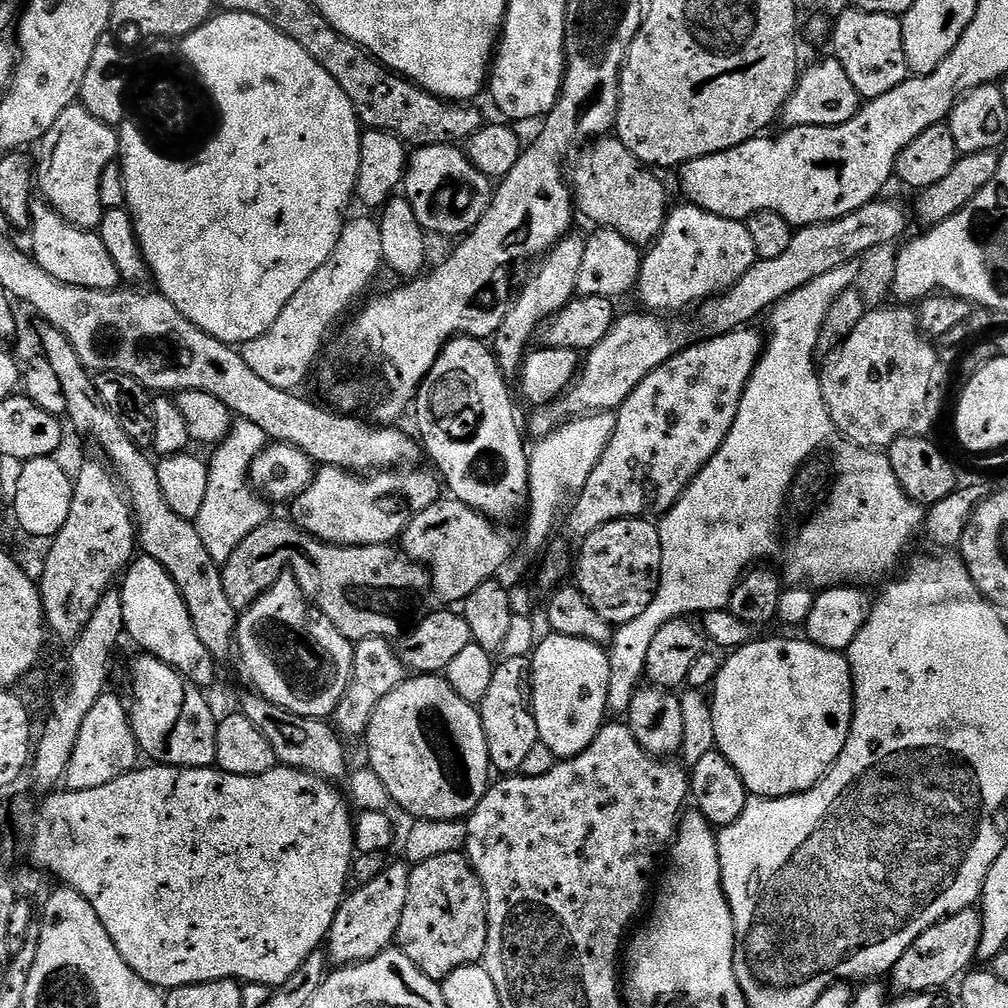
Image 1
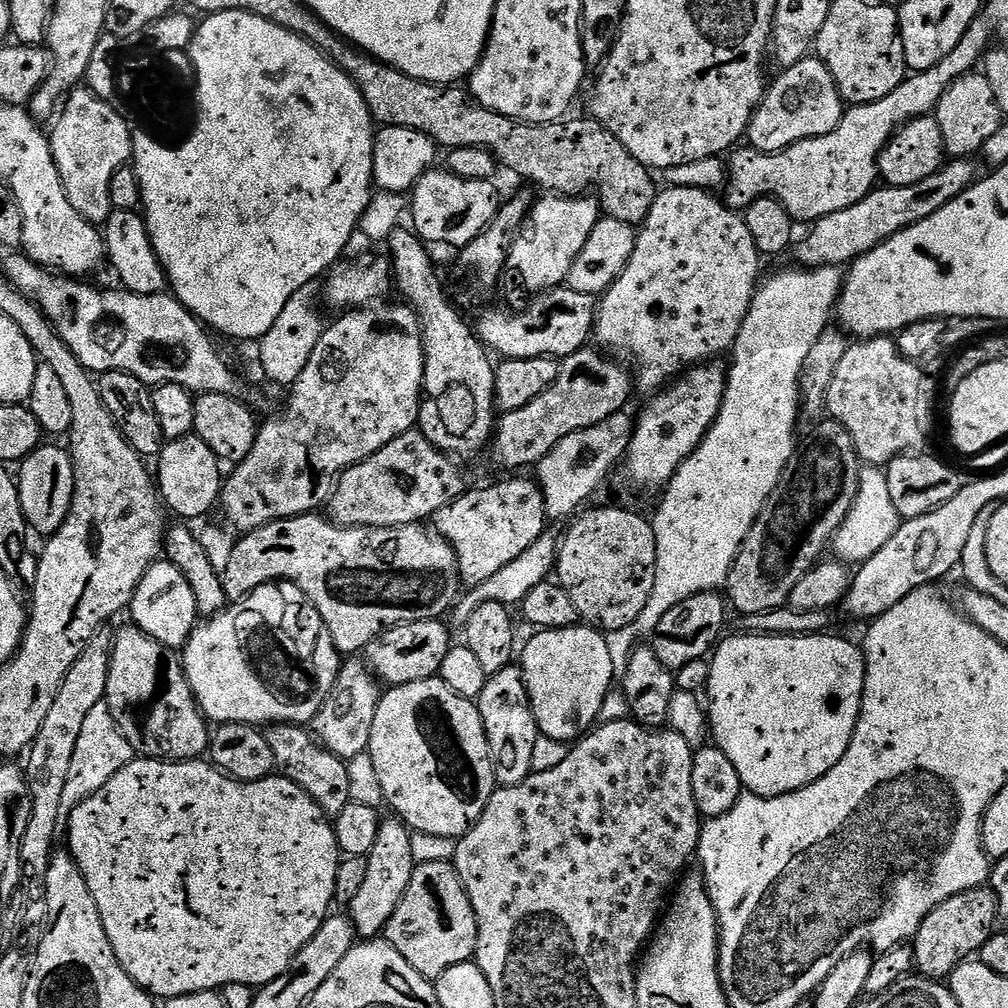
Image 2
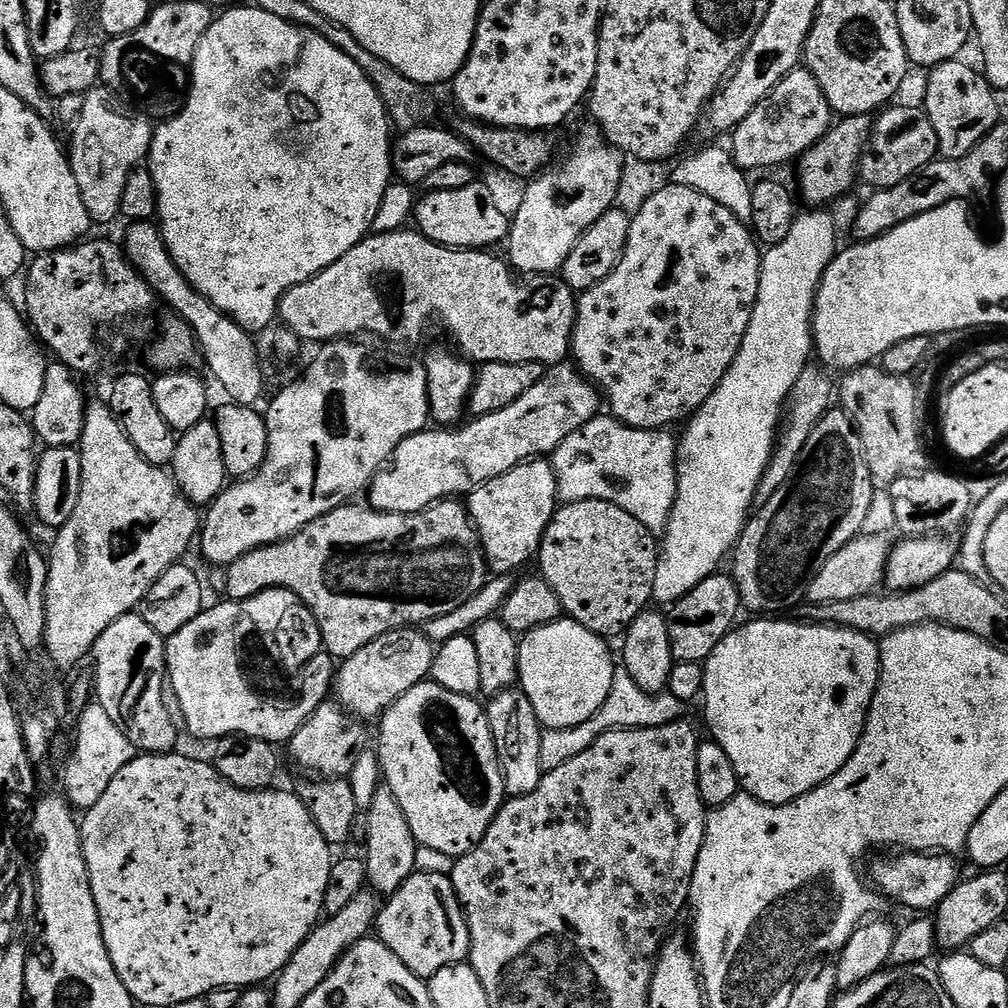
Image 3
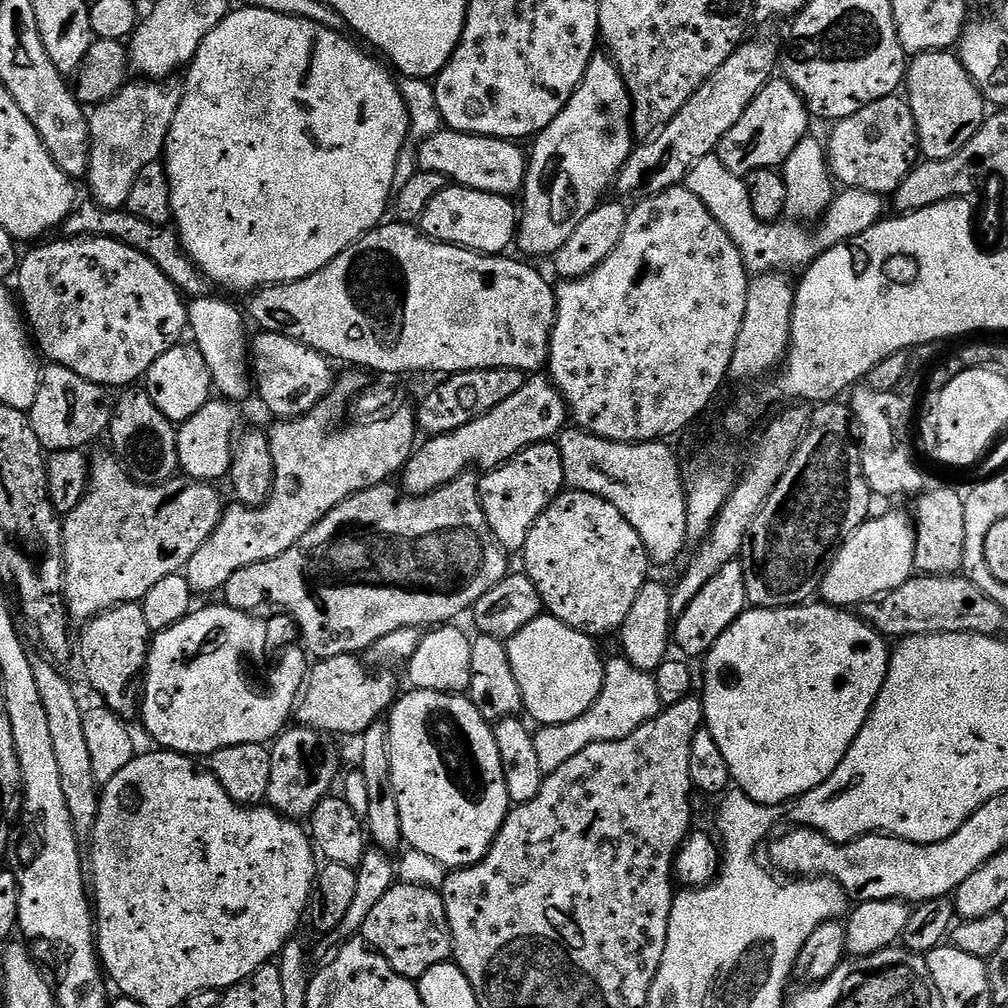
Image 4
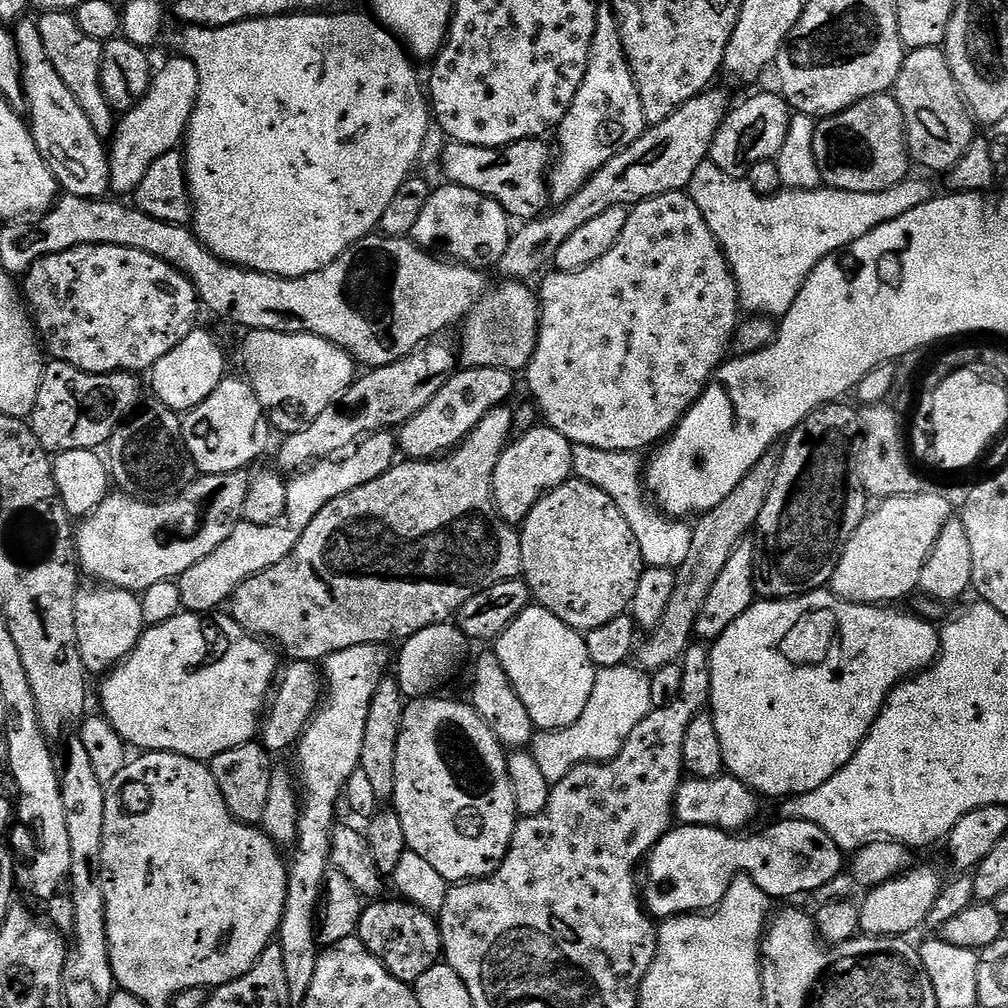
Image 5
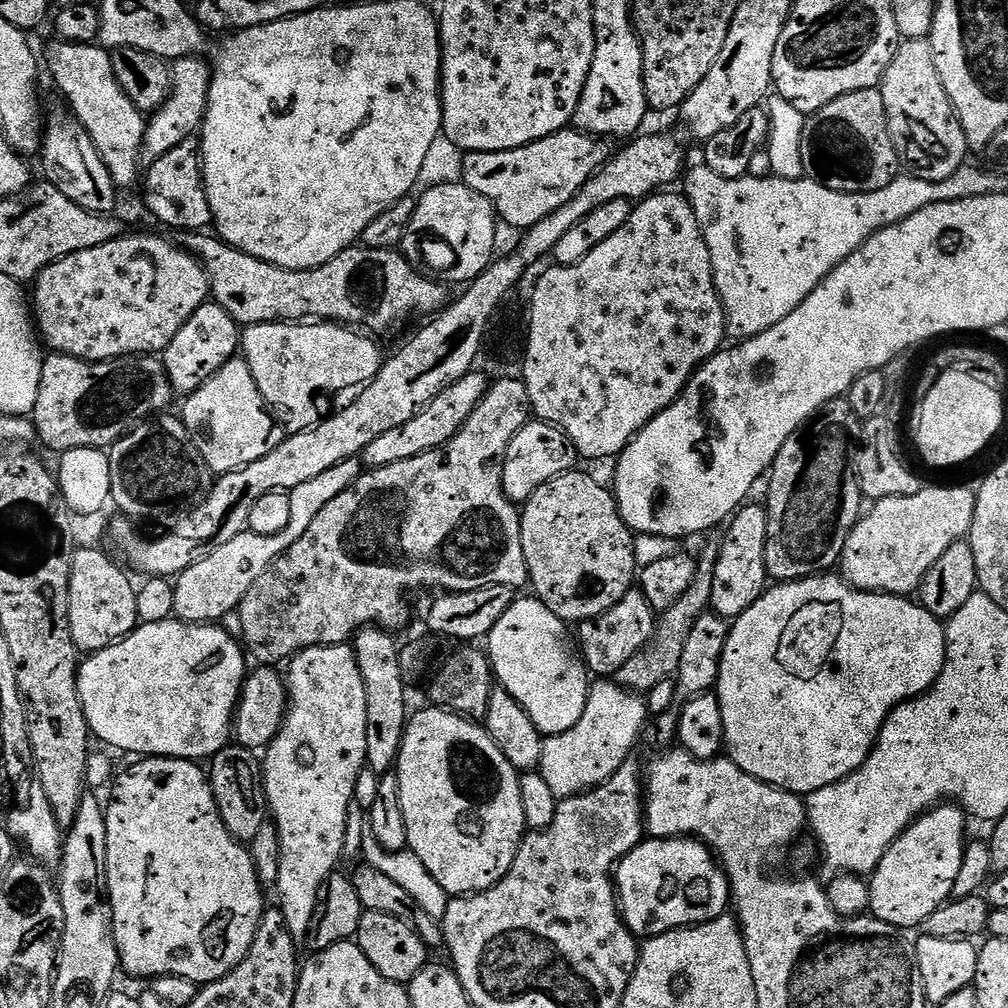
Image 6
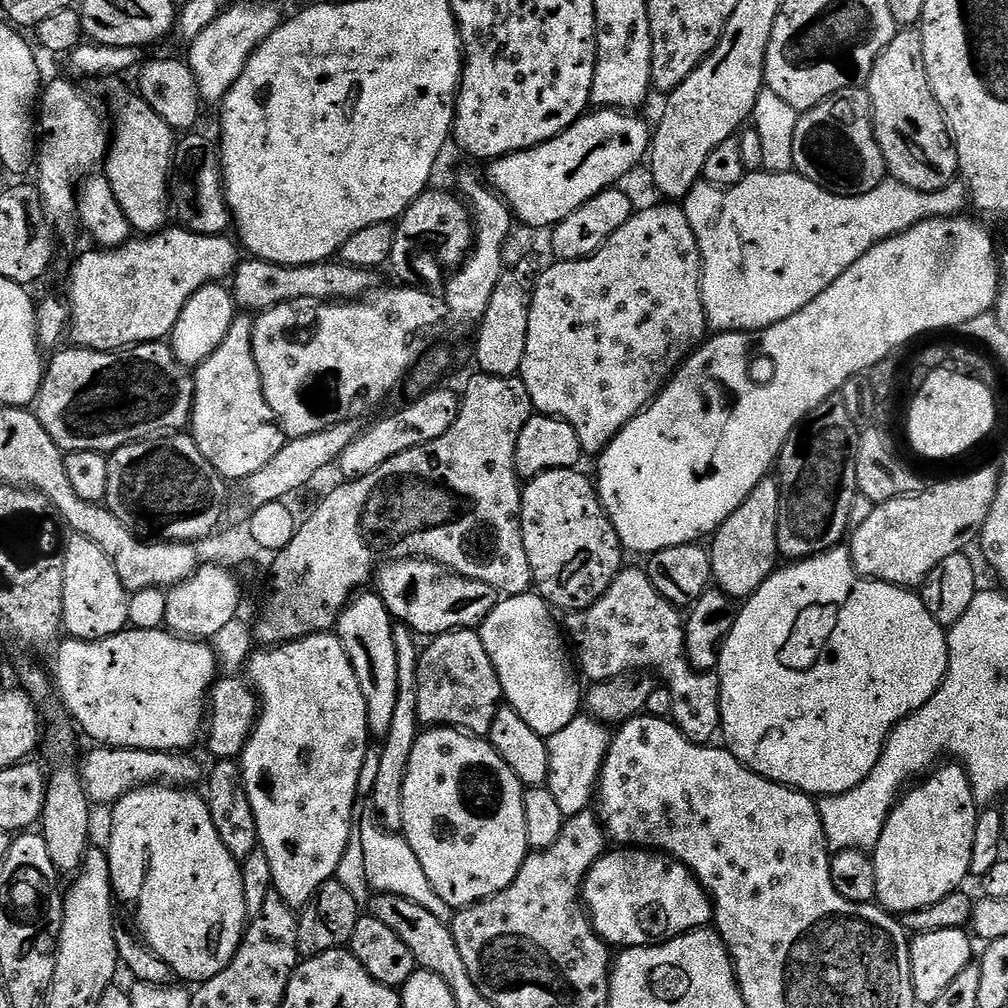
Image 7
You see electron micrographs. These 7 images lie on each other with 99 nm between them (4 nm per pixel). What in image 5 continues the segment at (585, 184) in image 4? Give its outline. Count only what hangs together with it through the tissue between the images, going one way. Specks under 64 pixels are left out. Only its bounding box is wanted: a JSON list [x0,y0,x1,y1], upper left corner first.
[548,3,646,205]

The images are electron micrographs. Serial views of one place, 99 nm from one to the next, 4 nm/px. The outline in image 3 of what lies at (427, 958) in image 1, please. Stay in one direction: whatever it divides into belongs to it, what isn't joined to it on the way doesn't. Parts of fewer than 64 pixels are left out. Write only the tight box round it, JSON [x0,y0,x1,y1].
[375,871,470,982]

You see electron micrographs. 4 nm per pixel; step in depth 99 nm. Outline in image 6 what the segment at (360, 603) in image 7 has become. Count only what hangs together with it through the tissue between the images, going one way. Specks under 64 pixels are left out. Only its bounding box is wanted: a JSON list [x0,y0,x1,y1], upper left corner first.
[354,626,410,774]

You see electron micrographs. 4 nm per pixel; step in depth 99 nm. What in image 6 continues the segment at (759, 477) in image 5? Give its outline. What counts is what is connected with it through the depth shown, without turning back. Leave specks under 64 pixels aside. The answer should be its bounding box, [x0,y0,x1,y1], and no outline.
[614,547,717,694]

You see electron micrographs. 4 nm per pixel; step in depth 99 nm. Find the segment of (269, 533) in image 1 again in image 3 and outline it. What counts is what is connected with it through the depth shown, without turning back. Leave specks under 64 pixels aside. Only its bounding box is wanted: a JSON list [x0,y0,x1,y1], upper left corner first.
[224,499,490,662]

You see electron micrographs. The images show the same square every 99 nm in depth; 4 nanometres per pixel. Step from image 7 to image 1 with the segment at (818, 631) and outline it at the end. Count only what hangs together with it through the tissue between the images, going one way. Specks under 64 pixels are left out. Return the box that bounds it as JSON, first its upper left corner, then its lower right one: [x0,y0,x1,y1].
[710,638,852,800]

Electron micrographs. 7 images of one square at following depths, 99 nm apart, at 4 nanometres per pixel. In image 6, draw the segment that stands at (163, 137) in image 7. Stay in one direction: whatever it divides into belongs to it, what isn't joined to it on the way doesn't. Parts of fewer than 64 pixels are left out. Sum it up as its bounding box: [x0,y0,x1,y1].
[42,39,146,190]

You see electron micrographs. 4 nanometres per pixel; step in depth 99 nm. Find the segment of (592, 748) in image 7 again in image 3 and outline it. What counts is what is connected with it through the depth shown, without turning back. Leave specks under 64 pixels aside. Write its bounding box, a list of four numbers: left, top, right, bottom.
[538,666,686,773]

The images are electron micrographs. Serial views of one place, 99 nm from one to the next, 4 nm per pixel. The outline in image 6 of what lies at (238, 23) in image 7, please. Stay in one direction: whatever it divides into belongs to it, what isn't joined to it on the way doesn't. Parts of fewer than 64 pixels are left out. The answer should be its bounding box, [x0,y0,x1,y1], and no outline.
[142,56,212,162]

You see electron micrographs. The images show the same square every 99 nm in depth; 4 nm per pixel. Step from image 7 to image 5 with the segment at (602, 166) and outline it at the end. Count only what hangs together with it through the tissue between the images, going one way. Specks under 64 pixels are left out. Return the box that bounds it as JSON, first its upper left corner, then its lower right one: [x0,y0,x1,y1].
[438,138,550,222]

